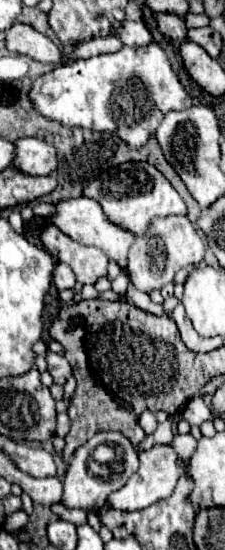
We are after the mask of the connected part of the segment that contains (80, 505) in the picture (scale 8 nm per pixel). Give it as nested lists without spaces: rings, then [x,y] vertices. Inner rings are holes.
[[[99,431],[95,433],[91,439],[87,439],[87,443],[83,443],[75,453],[73,459],[69,461],[67,467],[67,475],[65,475],[65,493],[63,493],[63,505],[69,509],[83,509],[83,511],[95,511],[97,507],[101,507],[101,503],[105,503],[107,495],[121,489],[129,477],[137,471],[139,467],[139,459],[137,459],[137,451],[133,447],[133,443],[121,433],[121,431]],[[101,443],[111,443],[117,445],[117,459],[111,463],[97,463],[93,459],[93,451],[97,445]]]

